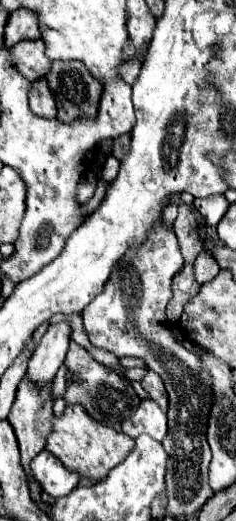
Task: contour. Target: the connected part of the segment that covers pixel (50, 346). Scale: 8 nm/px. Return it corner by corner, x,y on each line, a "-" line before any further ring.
70,320
48,326
46,334
42,336
40,344
36,346
36,350
28,362
26,376
32,382
36,382
38,386
52,382
60,364
66,358
66,352
70,346
70,332
72,332

